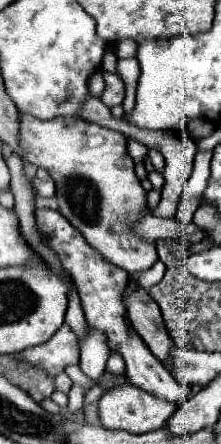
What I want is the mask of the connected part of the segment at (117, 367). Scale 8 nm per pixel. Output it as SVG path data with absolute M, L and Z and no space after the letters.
M112 352L110 360L108 360L108 366L106 366L106 374L112 374L112 376L124 376L126 374L126 368L124 368L124 360Z

